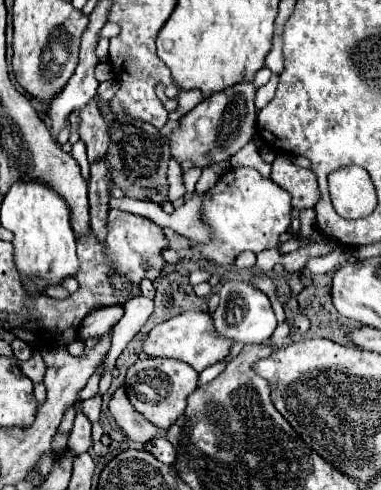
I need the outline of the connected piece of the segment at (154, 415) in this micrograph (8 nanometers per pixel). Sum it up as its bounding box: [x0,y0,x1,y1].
[126,359,198,429]

